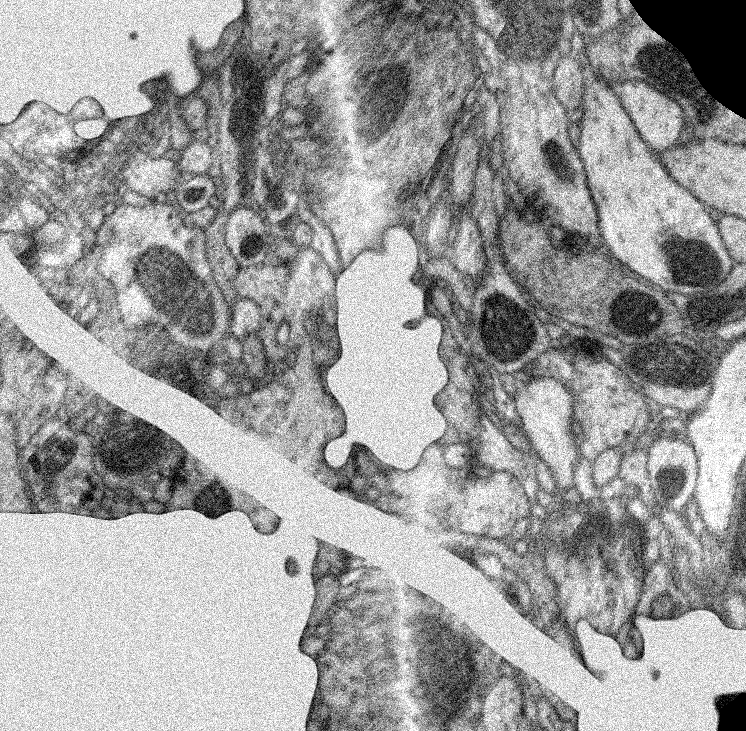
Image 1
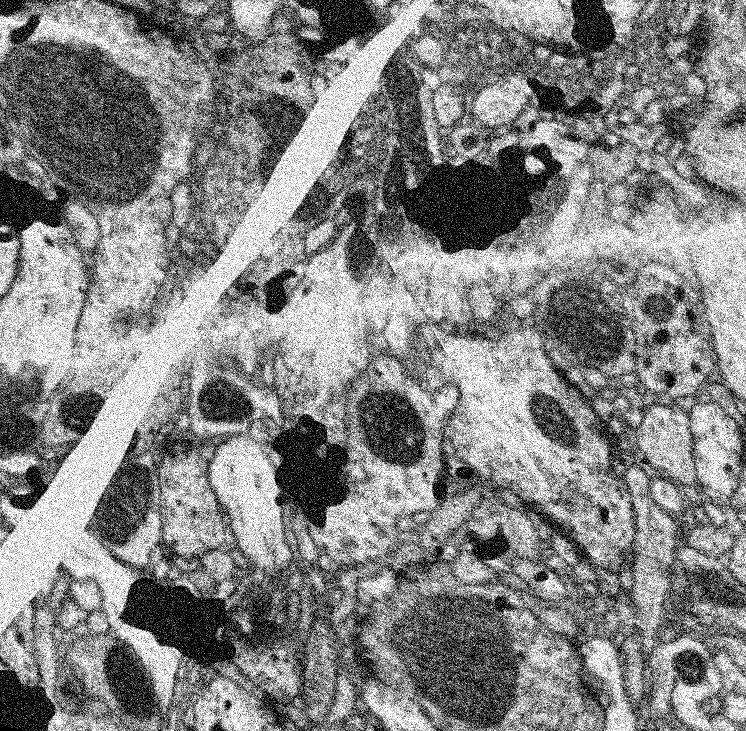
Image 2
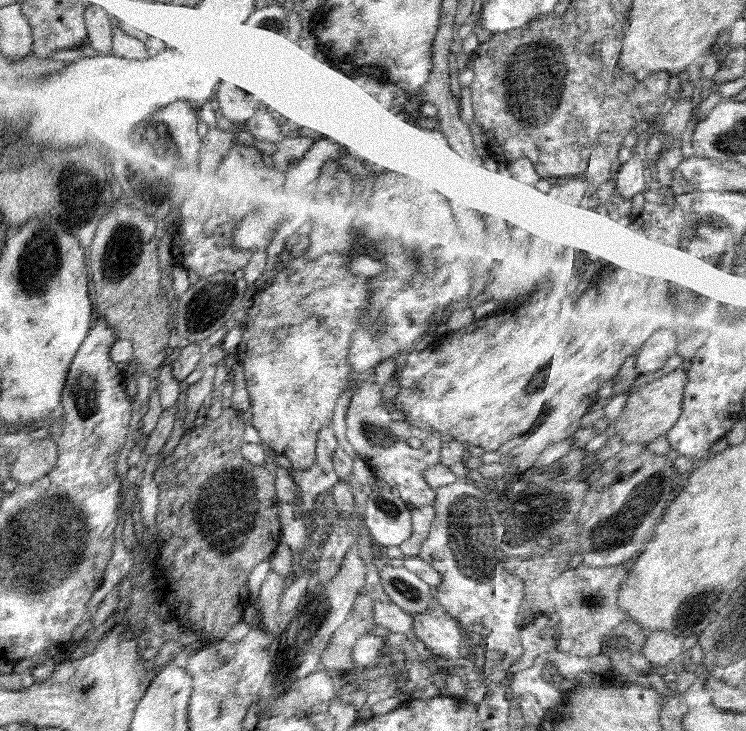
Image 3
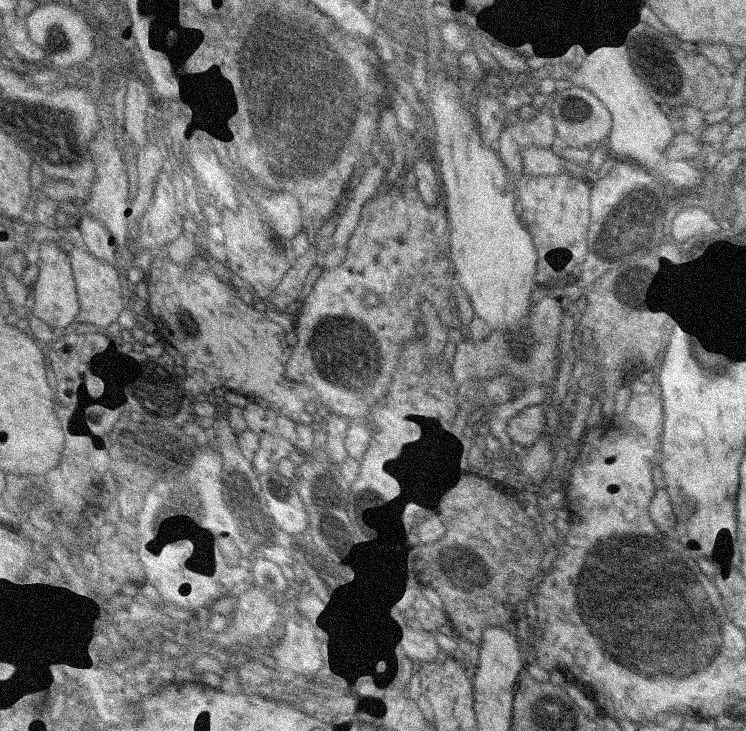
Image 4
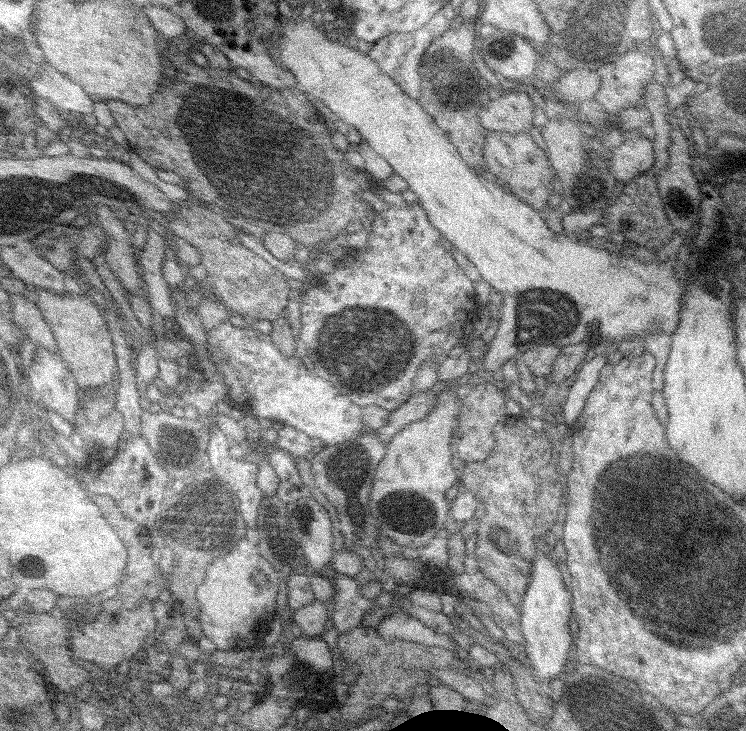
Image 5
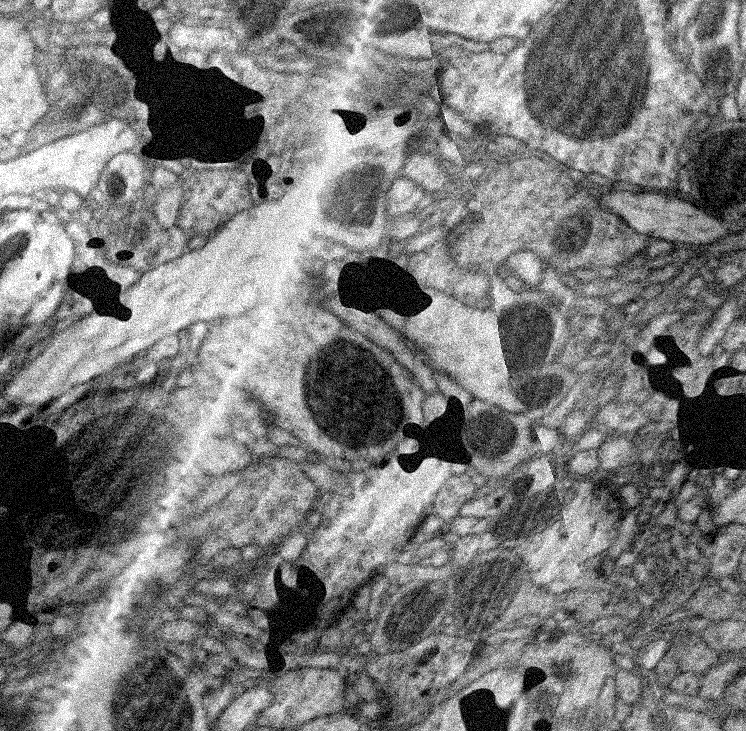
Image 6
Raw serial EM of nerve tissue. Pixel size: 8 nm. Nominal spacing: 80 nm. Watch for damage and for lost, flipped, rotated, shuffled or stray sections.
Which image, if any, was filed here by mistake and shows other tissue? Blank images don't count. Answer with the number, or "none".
none

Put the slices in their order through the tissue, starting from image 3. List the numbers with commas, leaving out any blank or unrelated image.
3, 1, 2, 4, 6, 5

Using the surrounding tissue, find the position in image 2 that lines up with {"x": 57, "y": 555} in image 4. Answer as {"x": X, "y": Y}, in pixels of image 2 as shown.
{"x": 677, "y": 166}

